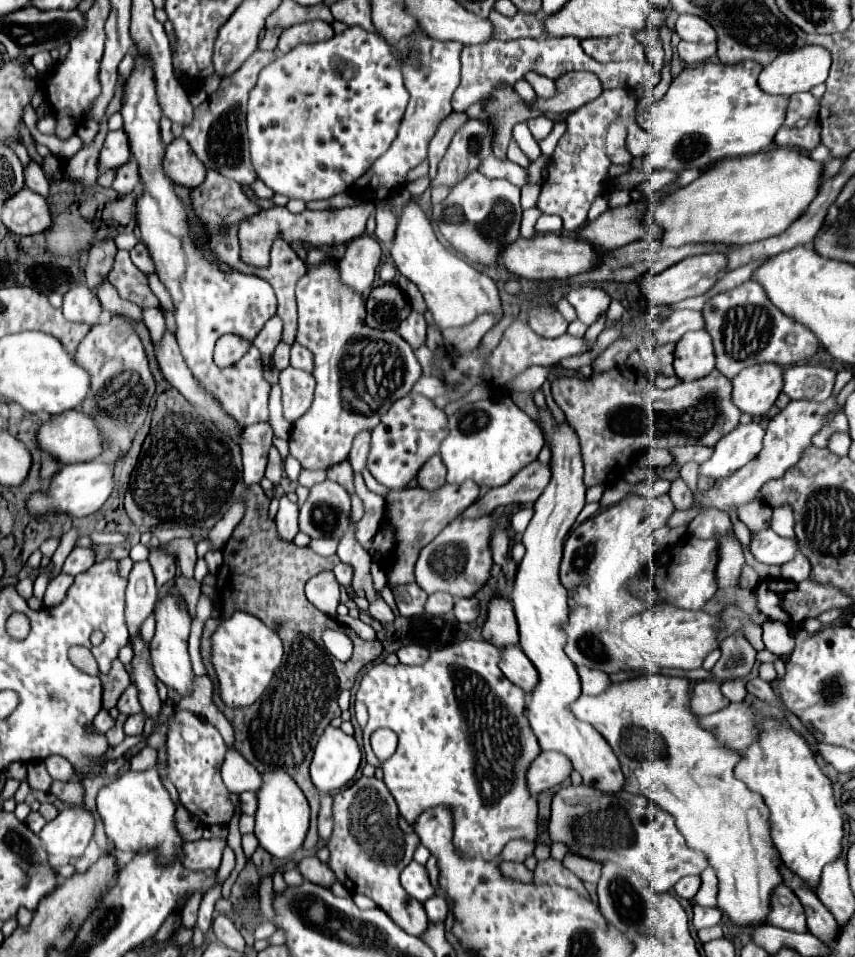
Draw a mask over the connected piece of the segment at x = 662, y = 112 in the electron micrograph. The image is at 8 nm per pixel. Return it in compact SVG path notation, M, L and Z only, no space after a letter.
M681 41L677 53L687 67L683 67L683 71L671 81L663 99L639 117L639 125L651 135L653 141L653 149L645 155L641 165L643 177L647 177L647 171L651 173L653 169L671 169L653 171L645 183L651 193L671 185L683 169L705 169L723 157L753 155L767 149L773 143L777 129L783 125L787 97L763 95L757 85L757 77L763 67L753 61L741 61L735 65L707 61L715 57L715 51L717 45Z

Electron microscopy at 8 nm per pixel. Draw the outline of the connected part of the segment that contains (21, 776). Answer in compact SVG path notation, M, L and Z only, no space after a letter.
M13 762L7 767L10 778L22 781L27 778L27 765L21 762Z

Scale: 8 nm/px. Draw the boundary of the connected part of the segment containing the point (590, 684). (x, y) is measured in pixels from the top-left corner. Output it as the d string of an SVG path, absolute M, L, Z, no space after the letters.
M577 667L577 671L581 677L581 685L583 685L585 695L599 695L611 685L609 675L603 671L595 671L589 667Z

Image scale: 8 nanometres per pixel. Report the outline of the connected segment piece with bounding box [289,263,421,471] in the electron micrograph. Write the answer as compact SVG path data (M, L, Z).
M335 263L309 269L297 281L295 297L299 313L295 341L315 355L317 387L313 405L291 427L289 451L303 469L327 471L347 459L359 431L373 431L381 415L403 395L409 395L421 377L421 365L409 343L395 331L375 331L365 325L365 301L339 283Z

